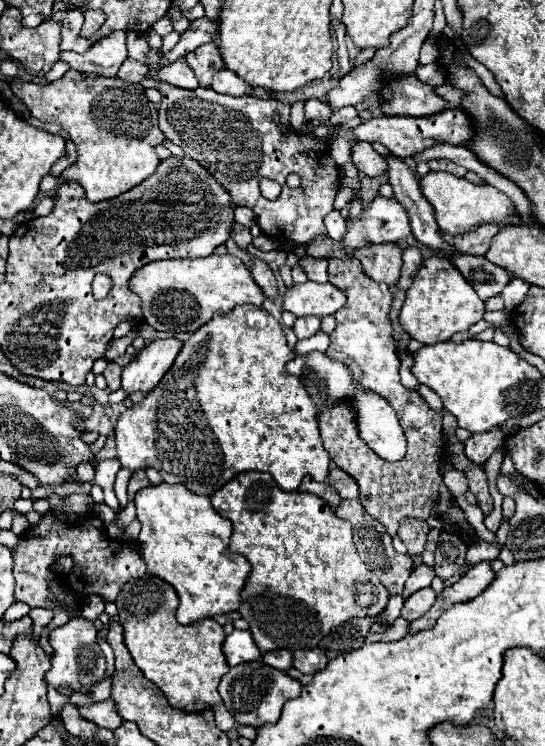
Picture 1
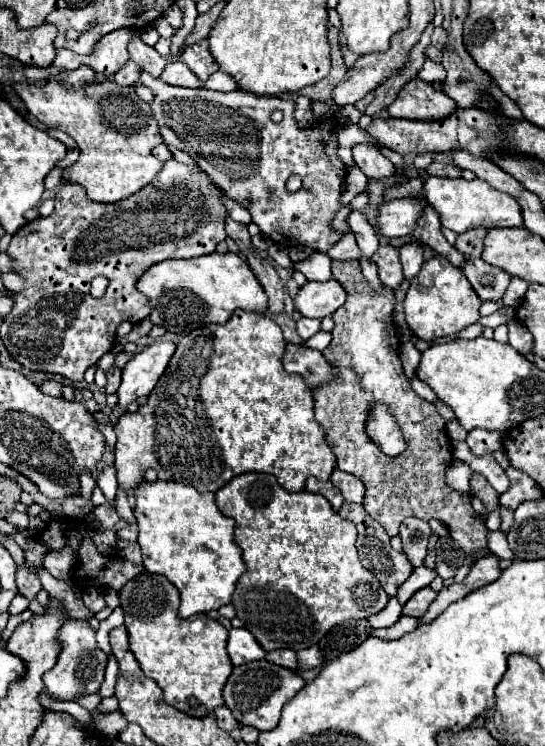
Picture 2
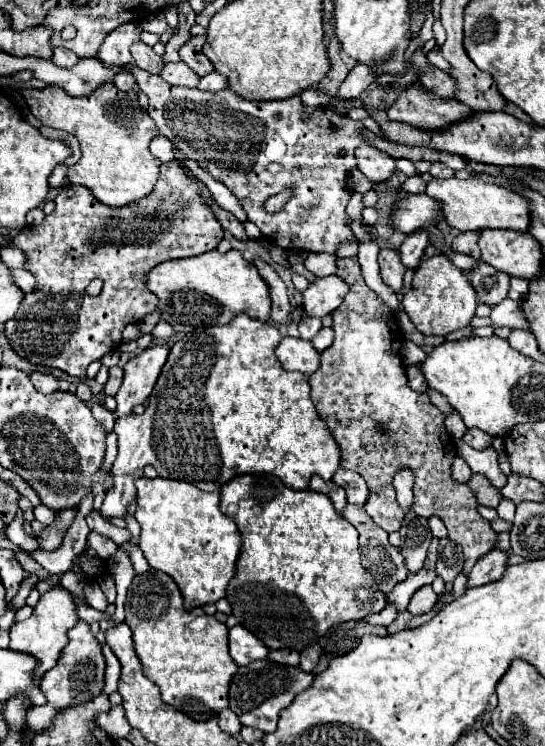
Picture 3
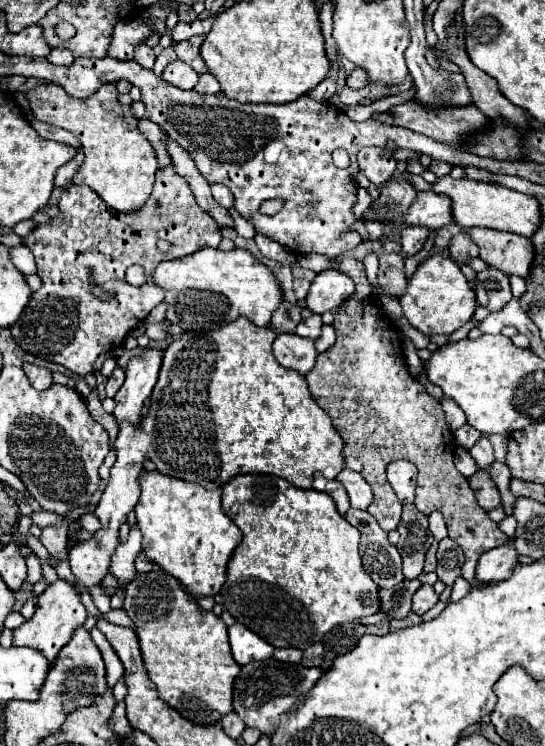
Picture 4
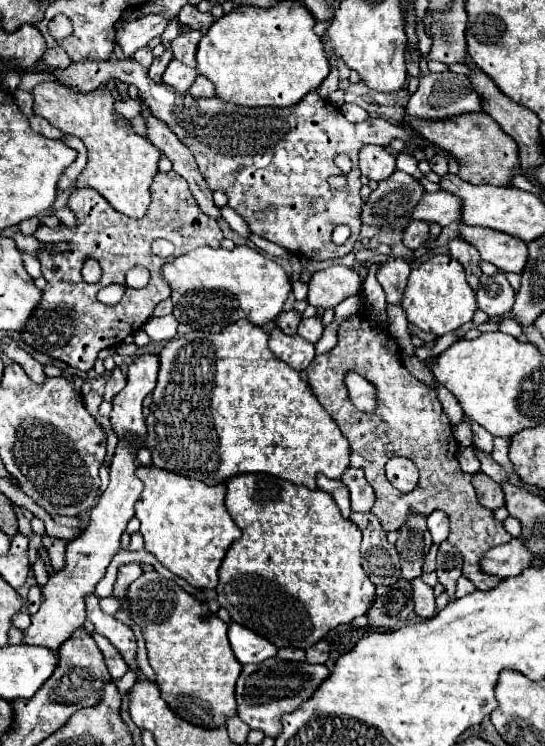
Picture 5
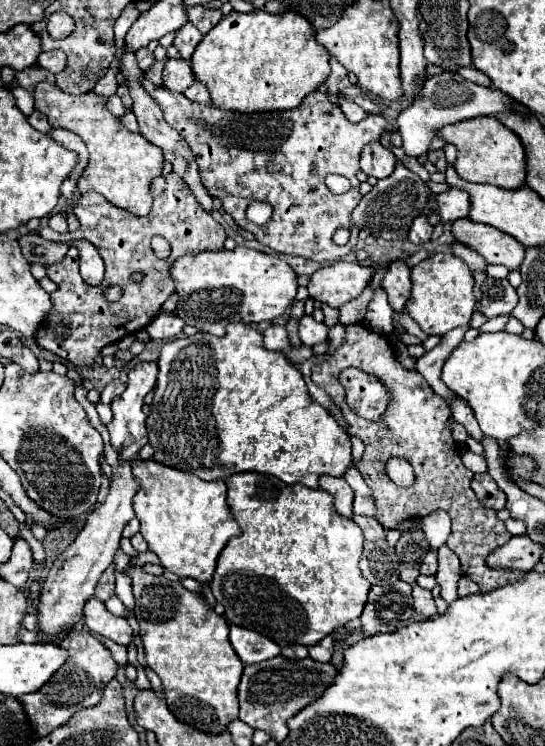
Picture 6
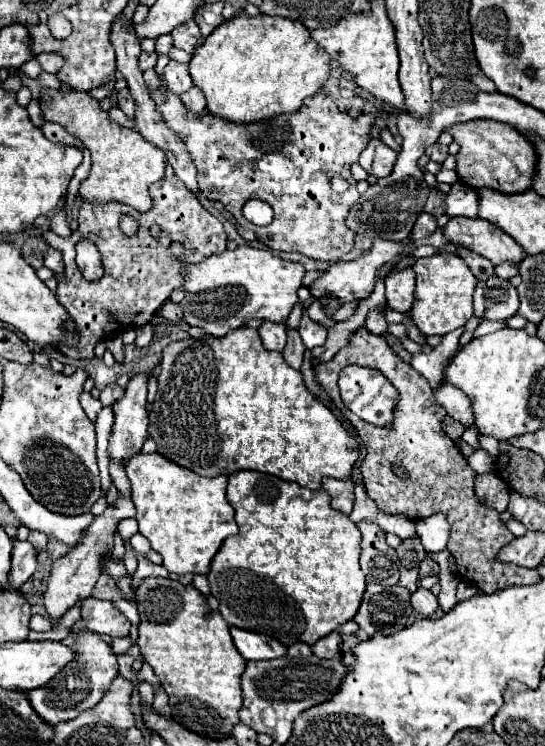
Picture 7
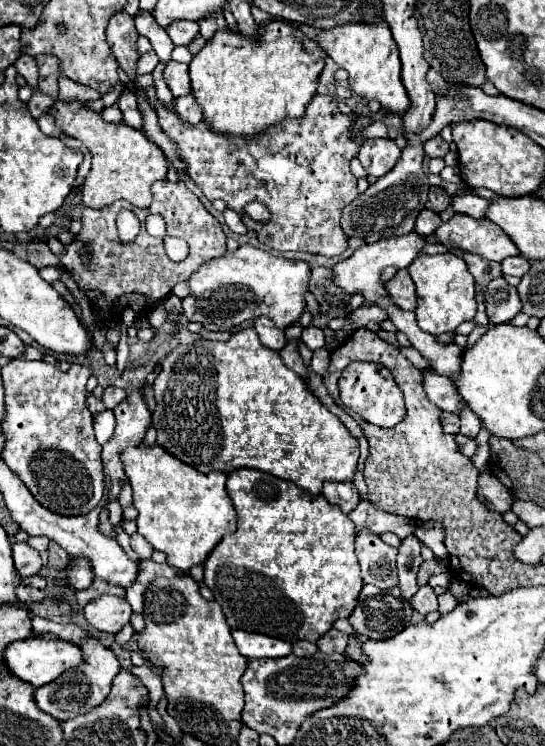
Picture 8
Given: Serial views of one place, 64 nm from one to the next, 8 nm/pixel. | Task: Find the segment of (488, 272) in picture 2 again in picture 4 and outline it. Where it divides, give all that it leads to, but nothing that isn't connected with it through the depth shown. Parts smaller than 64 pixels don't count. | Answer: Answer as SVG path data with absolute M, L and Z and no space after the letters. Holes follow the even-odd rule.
M494 268L476 274L474 290L476 290L478 304L488 308L490 312L498 312L512 298L508 276Z

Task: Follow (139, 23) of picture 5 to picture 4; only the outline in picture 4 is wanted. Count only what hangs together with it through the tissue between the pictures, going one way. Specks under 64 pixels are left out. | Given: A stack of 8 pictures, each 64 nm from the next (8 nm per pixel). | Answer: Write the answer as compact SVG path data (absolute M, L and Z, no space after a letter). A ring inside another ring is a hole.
M120 20L112 32L112 42L106 56L116 60L132 60L134 48L150 34L150 28L142 20Z

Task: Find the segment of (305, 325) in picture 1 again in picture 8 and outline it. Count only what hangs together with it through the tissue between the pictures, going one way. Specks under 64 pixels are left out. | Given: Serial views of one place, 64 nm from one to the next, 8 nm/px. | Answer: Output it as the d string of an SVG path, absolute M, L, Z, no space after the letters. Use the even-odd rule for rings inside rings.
M306 326L302 328L302 342L310 348L310 350L316 350L316 348L322 348L326 344L324 340L324 330L316 328L316 326Z

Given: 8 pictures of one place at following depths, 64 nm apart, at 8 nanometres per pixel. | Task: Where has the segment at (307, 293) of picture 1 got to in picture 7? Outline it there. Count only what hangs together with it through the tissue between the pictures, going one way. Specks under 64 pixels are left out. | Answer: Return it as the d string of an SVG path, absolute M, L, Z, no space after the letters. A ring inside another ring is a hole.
M376 240L374 248L368 254L362 254L360 258L352 260L352 262L336 262L332 264L328 270L322 272L320 278L316 278L316 282L310 284L310 294L314 298L322 298L324 294L334 296L340 304L352 302L352 300L364 300L368 298L368 294L374 290L374 278L376 272L392 258L396 256L410 256L414 252L414 246L410 242L388 242L388 240Z

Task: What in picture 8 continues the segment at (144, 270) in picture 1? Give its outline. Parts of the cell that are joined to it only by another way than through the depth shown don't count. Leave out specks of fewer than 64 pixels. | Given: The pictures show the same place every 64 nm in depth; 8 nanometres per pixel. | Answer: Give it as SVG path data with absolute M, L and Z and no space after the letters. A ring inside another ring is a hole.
M244 244L236 252L226 252L220 258L204 262L198 272L188 278L190 294L182 300L184 316L188 322L198 322L212 332L224 332L260 316L272 318L274 324L284 330L302 316L308 278L310 266L306 262L270 256L266 250Z

